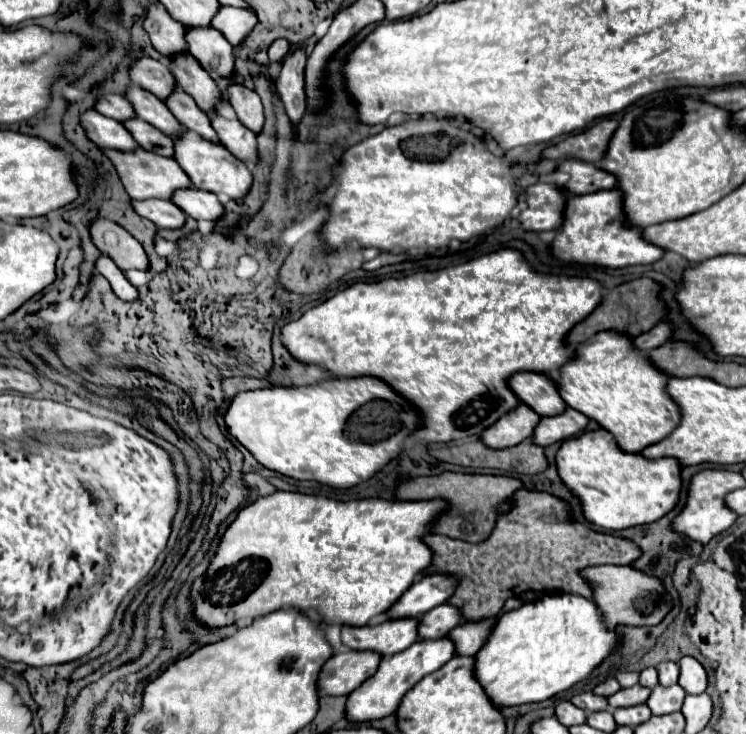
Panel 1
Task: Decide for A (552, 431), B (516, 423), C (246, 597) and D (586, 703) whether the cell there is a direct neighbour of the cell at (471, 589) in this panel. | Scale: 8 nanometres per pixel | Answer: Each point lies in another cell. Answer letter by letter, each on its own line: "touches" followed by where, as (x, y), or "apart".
A: apart
B: apart
C: touches (430, 550)
D: apart

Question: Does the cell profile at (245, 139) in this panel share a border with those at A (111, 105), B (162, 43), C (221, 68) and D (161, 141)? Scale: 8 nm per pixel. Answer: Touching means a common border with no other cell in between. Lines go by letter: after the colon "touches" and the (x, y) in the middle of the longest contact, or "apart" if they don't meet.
A: apart
B: apart
C: apart
D: apart

